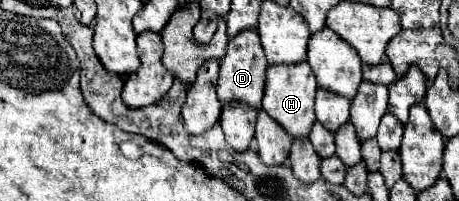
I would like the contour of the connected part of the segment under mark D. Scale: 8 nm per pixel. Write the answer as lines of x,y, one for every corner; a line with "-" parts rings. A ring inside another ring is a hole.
245,29
237,33
233,39
227,43
227,53
221,59
221,71
219,71
219,81
217,81
217,95
221,101
231,101
239,99
245,103
251,103
255,107
261,107
261,97
263,97
263,87
265,87
265,69
267,69
267,59
263,55
263,47
259,47
259,35
255,29

